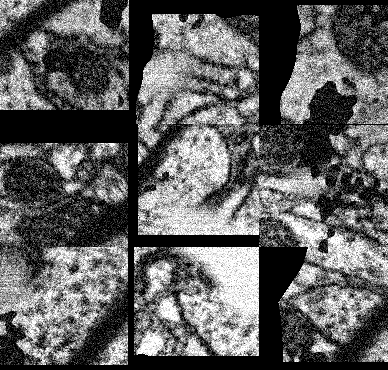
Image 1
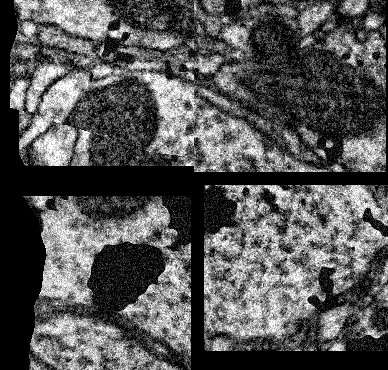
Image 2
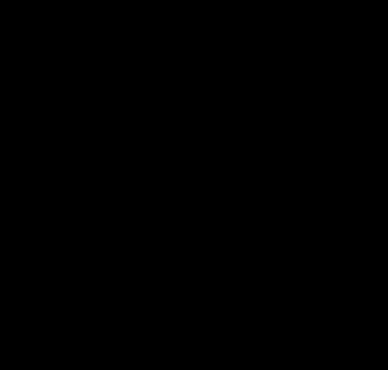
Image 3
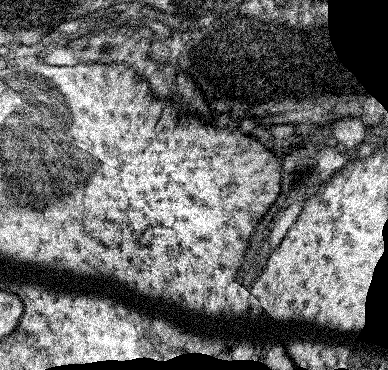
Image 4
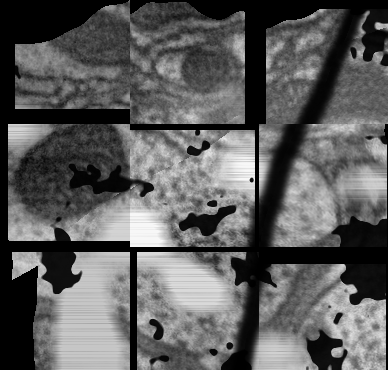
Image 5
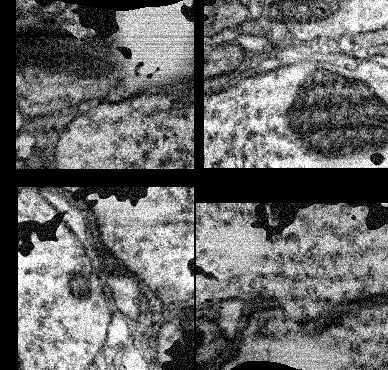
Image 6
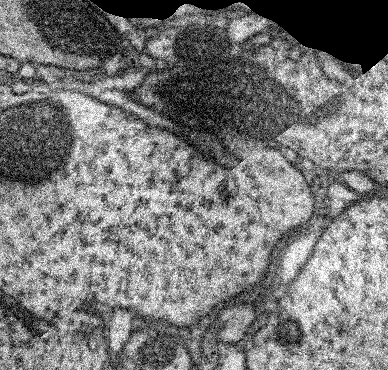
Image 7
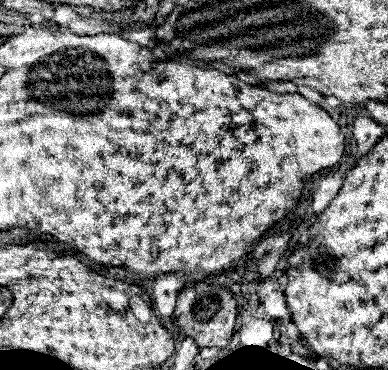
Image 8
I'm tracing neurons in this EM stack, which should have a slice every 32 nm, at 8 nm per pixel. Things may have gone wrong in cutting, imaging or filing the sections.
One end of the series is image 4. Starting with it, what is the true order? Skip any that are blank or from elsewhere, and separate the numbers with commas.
4, 5, 1, 6, 2, 7, 8

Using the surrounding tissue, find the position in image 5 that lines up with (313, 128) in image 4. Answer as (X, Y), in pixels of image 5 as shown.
(349, 141)

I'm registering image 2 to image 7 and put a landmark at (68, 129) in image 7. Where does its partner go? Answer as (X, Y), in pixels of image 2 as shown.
(151, 111)

